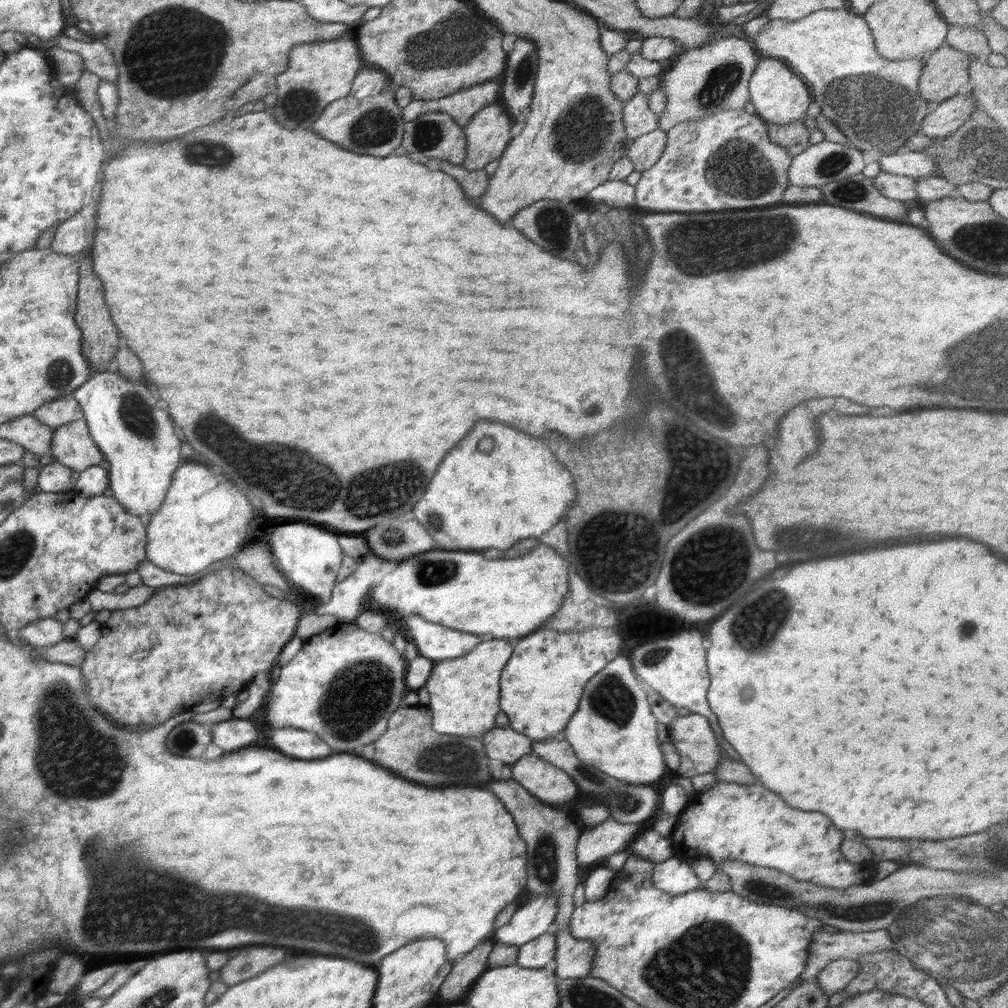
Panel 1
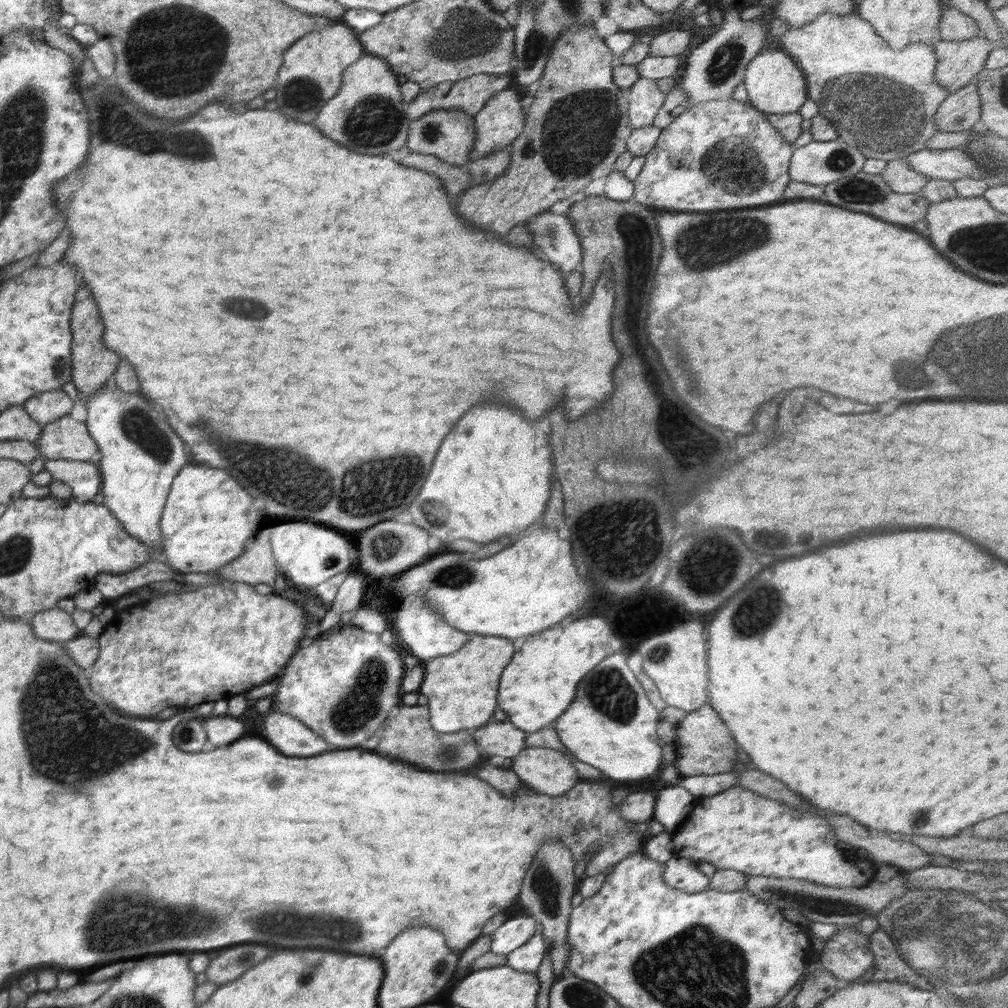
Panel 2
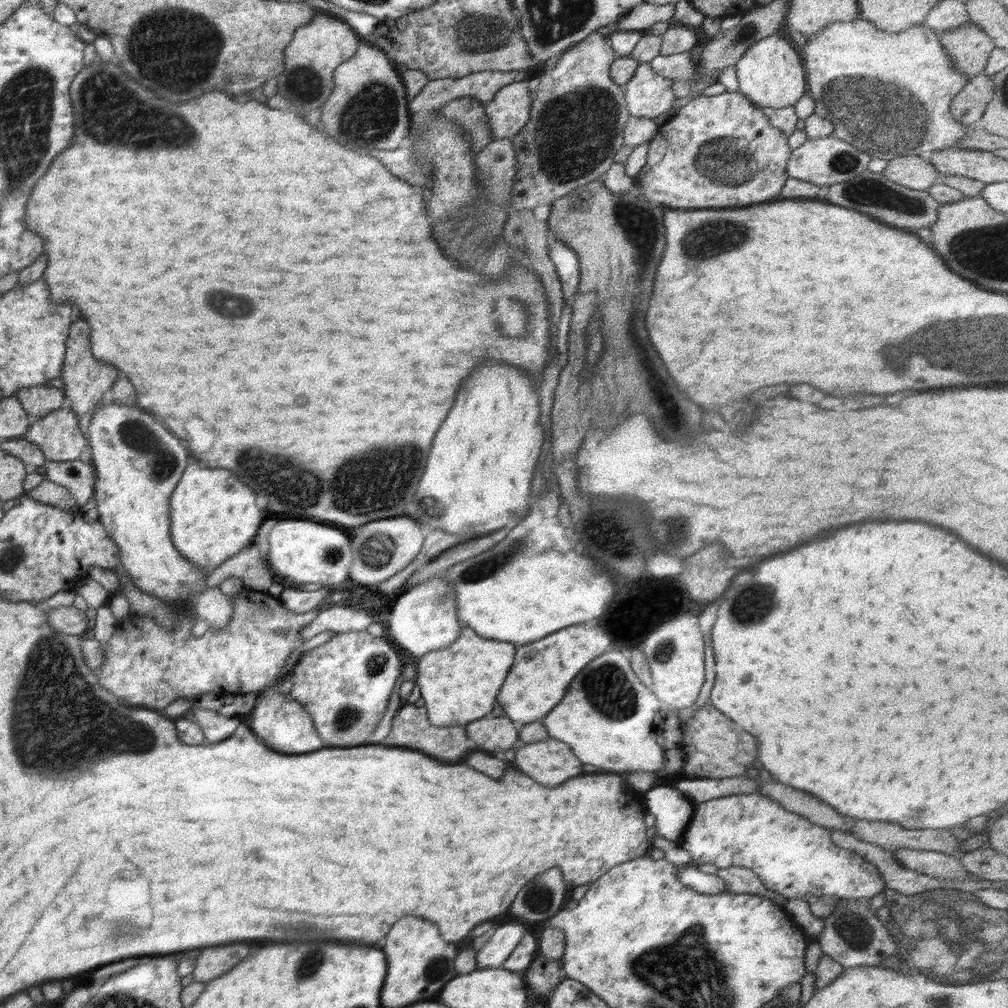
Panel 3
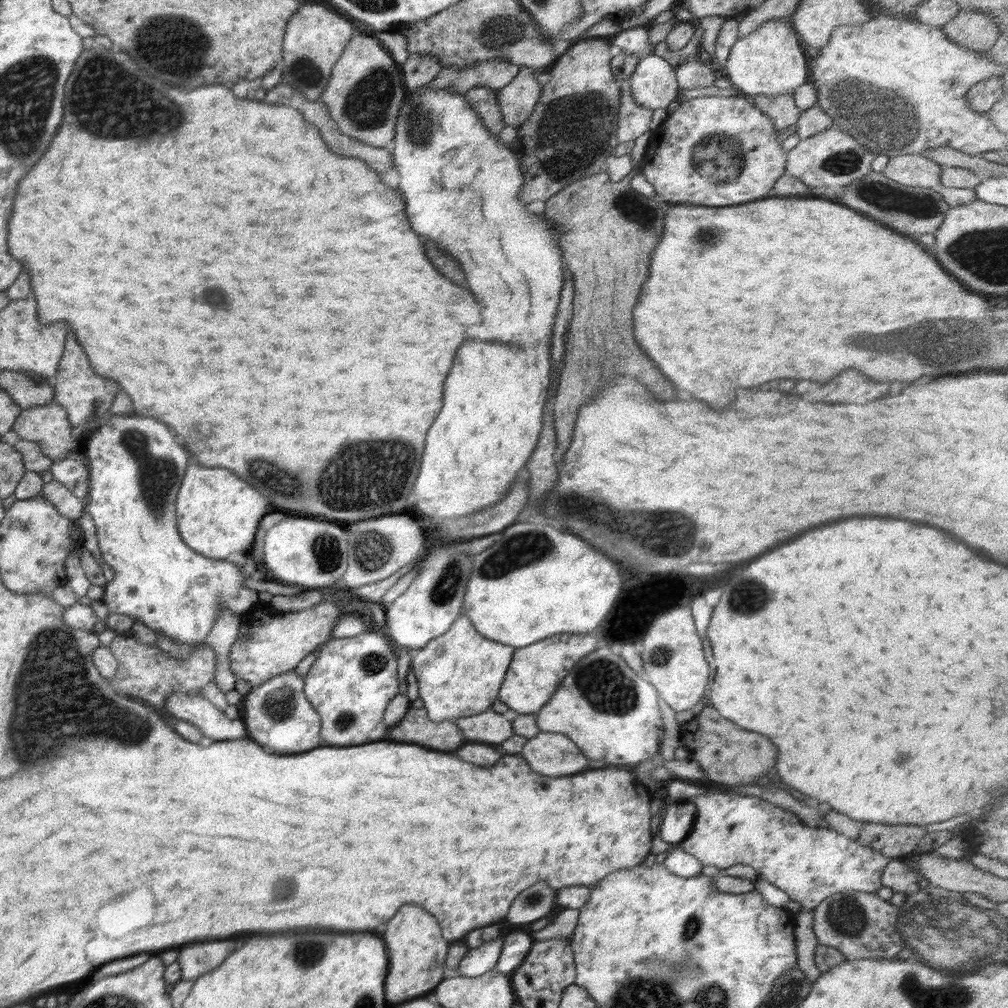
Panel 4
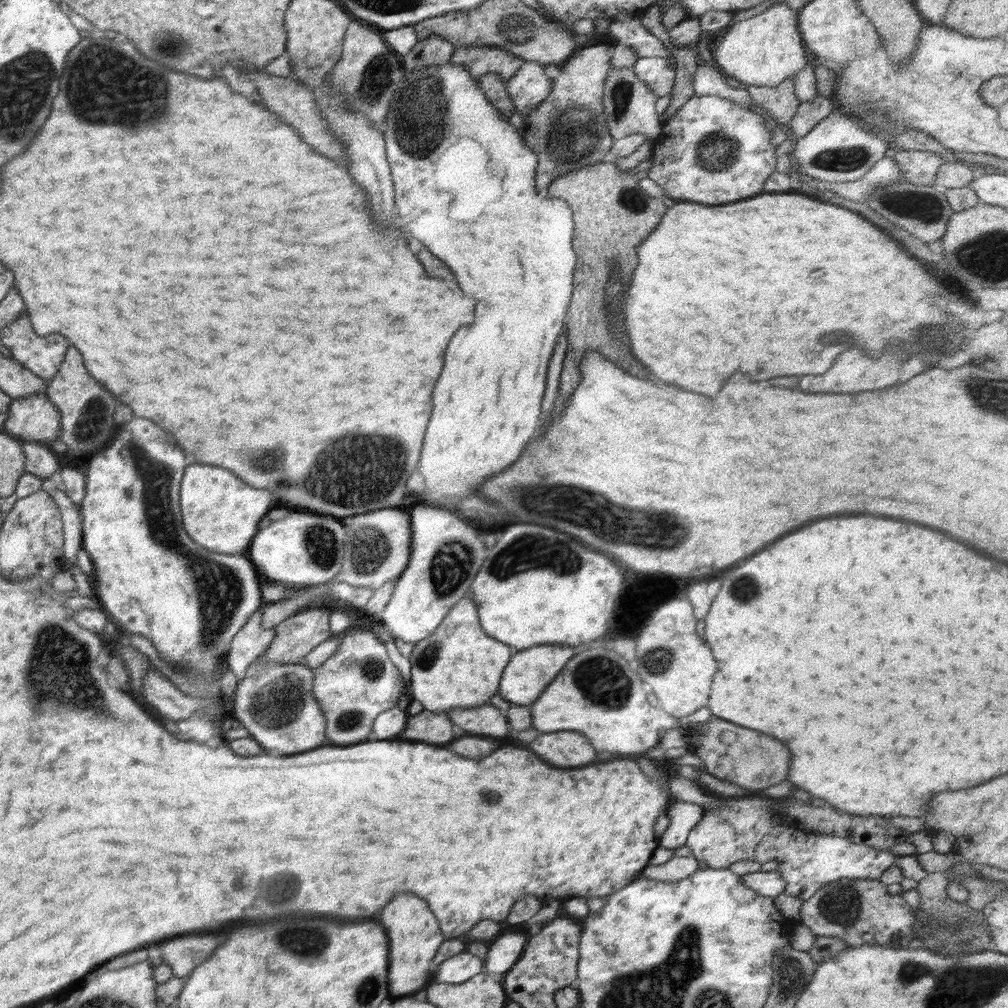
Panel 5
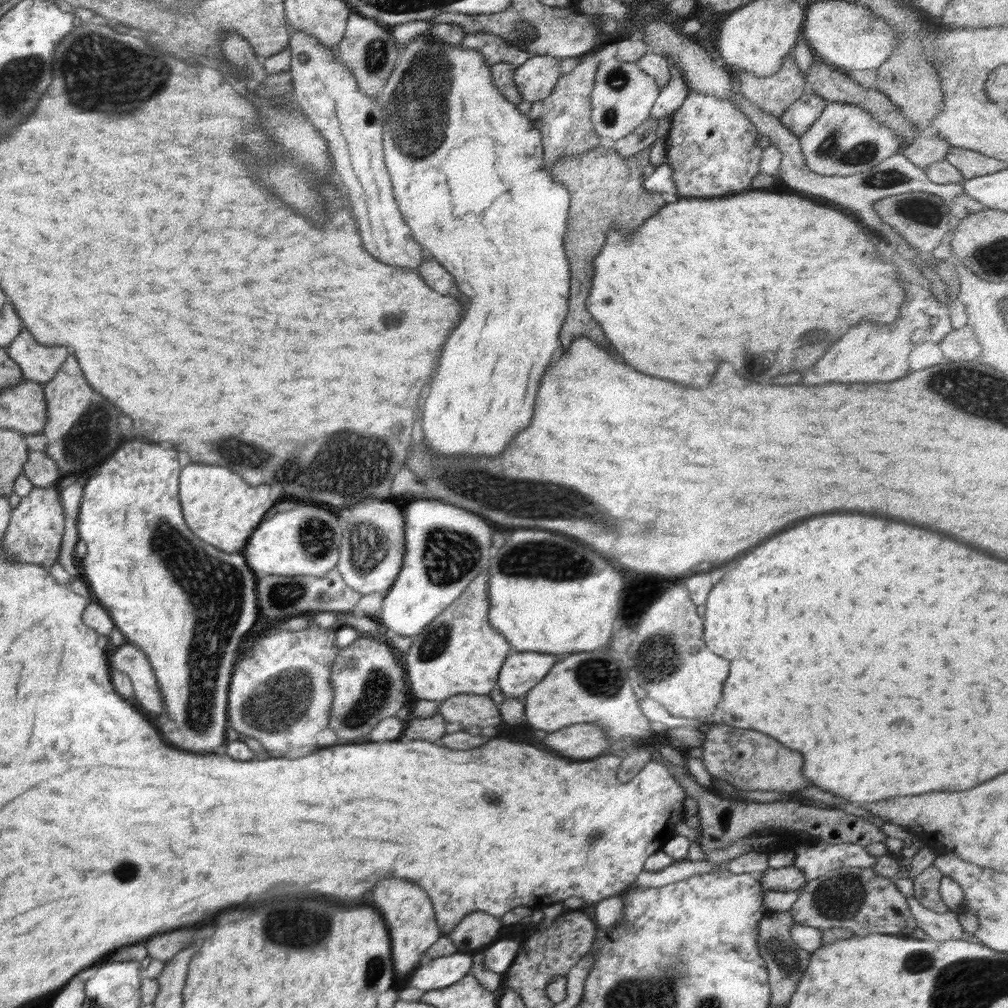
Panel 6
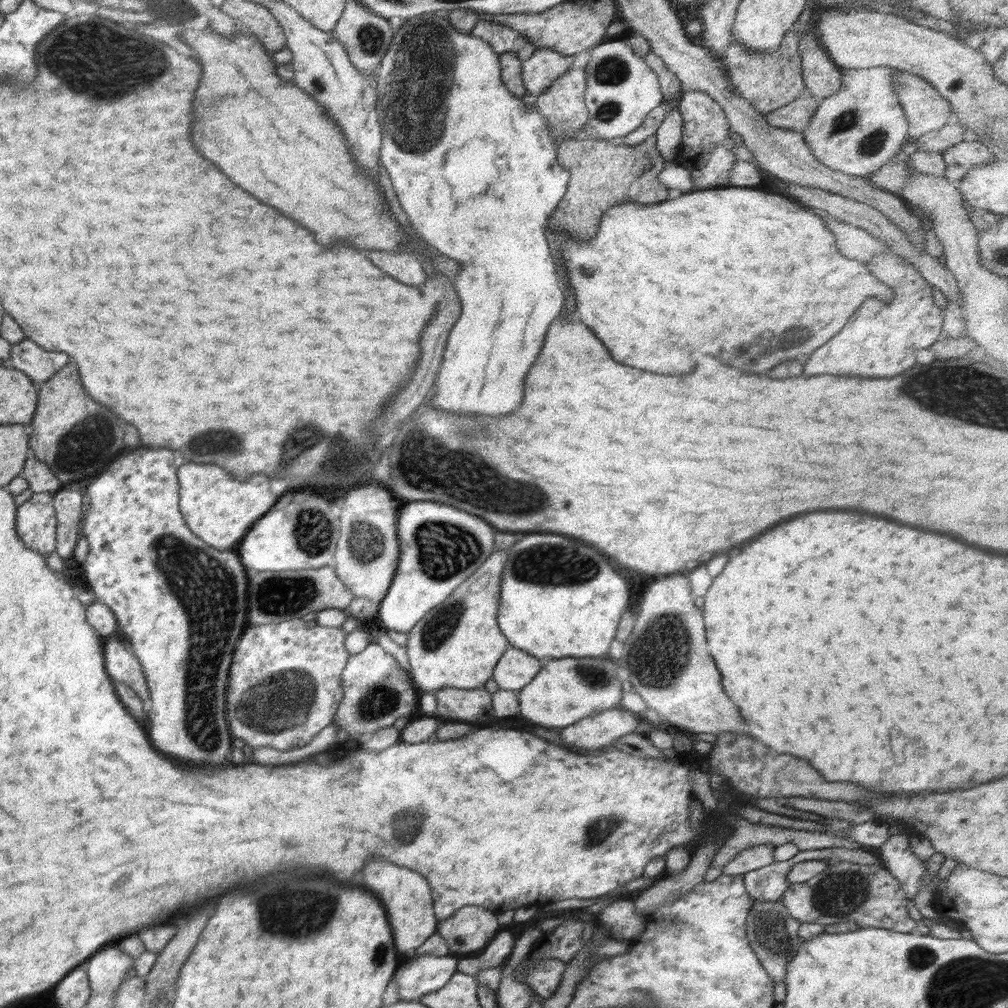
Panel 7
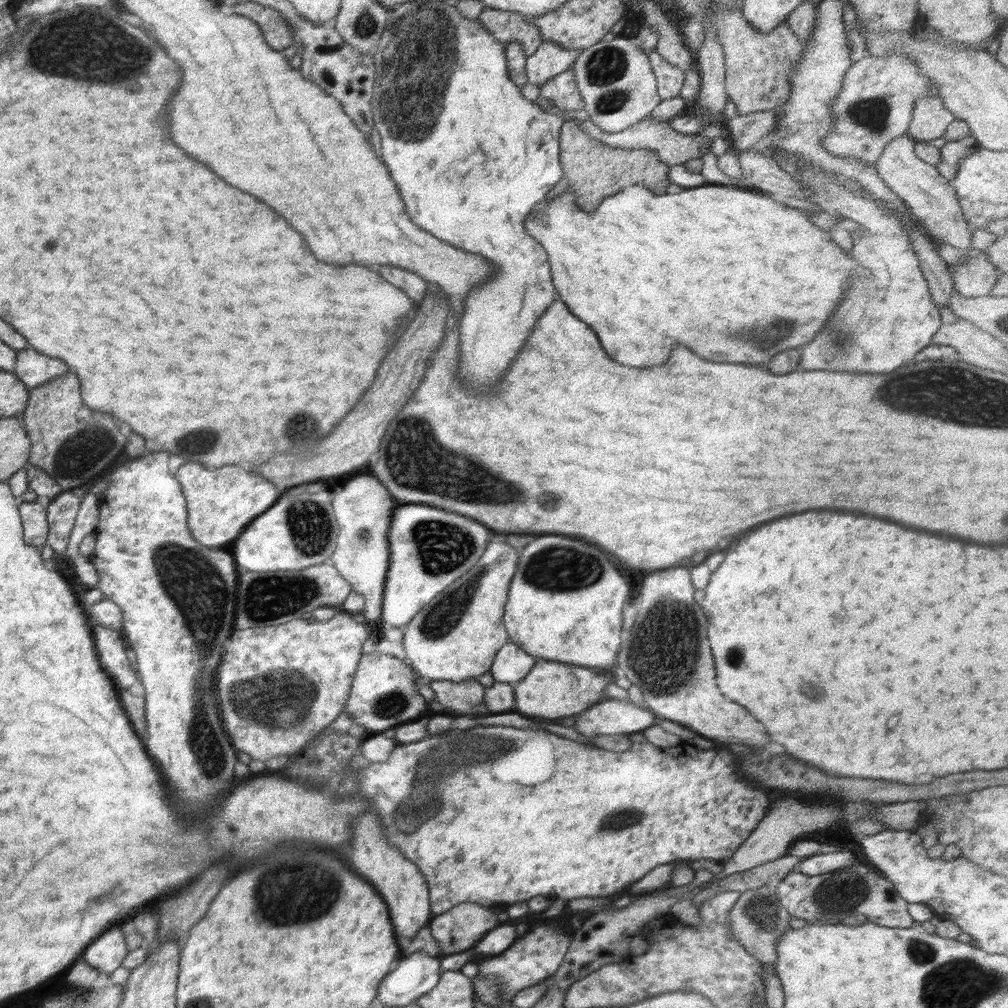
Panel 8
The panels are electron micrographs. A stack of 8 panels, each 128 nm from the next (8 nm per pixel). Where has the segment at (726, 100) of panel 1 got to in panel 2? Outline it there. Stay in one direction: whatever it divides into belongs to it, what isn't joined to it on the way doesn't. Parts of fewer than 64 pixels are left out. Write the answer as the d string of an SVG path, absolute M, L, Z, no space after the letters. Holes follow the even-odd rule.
M734 8L726 9L721 26L714 29L714 33L706 42L702 42L692 51L686 65L683 66L678 86L686 92L688 107L708 100L732 98L734 88L744 82L748 62L758 56L763 49L768 31L768 22L744 21L738 17L738 12Z

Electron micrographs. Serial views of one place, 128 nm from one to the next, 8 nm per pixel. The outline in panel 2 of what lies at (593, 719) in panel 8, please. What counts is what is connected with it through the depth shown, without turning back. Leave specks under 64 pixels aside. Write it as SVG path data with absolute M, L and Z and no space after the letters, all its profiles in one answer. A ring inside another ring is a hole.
M526 747L520 751L512 762L511 770L519 776L522 783L530 786L532 790L548 796L562 796L566 794L580 778L570 762L570 756L562 754L554 748Z

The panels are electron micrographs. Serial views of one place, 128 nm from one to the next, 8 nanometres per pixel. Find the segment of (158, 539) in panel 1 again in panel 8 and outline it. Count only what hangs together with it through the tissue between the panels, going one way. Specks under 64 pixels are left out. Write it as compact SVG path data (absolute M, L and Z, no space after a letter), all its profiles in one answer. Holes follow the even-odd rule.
M187 462L178 468L175 475L182 484L188 510L188 530L192 538L204 546L228 544L236 540L254 518L277 502L281 495L277 486L258 472L252 474L250 470L242 468L242 465L240 468L235 465L212 470L200 462Z

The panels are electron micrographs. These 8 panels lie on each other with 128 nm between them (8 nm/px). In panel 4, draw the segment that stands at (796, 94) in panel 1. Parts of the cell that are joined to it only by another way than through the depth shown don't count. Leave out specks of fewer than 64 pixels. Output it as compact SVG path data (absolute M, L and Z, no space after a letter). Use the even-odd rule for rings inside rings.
M772 20L761 25L750 37L740 39L732 46L726 64L720 74L732 81L740 92L754 98L762 96L794 95L794 92L806 82L808 70L802 43L793 30L790 20Z

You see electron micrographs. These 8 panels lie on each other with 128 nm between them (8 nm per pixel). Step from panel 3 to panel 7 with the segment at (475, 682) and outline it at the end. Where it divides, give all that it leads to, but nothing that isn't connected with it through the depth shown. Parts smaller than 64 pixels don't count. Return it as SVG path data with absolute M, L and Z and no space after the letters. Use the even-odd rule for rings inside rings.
M498 550L482 564L464 584L460 584L444 602L432 608L428 614L422 616L419 624L407 634L406 650L408 664L412 669L411 677L414 686L421 692L438 692L442 688L470 688L484 687L490 680L497 662L511 644L497 626L498 605L500 605L500 585L502 585L502 569L506 563L506 550Z

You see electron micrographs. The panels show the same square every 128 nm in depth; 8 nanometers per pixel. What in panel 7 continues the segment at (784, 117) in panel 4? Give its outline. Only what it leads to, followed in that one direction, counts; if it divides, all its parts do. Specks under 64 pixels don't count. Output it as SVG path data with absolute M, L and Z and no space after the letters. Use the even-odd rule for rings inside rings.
M790 30L778 50L772 54L758 54L758 52L752 52L737 43L732 43L725 50L722 62L730 83L734 84L734 91L746 101L750 101L756 110L768 114L768 112L782 108L796 100L805 88L798 48L799 40L795 36L795 31Z

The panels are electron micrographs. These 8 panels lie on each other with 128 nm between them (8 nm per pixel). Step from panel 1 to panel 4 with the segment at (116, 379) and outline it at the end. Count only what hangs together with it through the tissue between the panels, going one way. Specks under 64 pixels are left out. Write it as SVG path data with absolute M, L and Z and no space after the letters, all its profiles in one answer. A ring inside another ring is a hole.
M115 414L106 421L106 423L100 425L86 439L86 442L82 444L83 449L87 452L87 457L90 461L90 478L89 478L89 497L85 501L86 508L90 517L93 519L96 534L98 538L98 546L102 558L106 564L109 564L114 571L114 578L108 581L104 586L104 596L102 598L104 604L108 606L110 612L118 614L127 614L135 622L142 622L152 631L162 633L165 636L169 636L171 639L177 642L192 645L198 645L198 643L206 642L206 635L210 633L210 628L213 628L216 621L216 615L222 613L224 609L230 609L232 612L241 615L248 609L252 608L252 605L256 604L259 600L259 592L254 589L244 586L246 576L242 574L240 570L240 564L228 562L228 560L213 560L207 557L201 556L196 552L193 552L182 540L182 536L178 534L177 528L177 512L174 510L174 502L176 502L176 494L178 494L178 488L180 488L180 482L182 482L182 476L186 472L188 462L188 452L174 440L174 436L166 430L164 424L156 422L154 418L148 418L148 416L130 416L125 414Z

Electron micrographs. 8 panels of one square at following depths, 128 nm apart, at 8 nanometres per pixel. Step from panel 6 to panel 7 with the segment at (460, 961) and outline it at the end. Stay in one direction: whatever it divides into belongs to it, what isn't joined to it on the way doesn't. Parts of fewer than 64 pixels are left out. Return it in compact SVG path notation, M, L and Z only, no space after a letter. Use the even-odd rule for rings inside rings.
M428 954L416 959L409 959L397 969L394 977L400 1001L419 1001L430 992L437 992L436 990L440 990L456 976L458 968L458 959L450 954L446 956Z

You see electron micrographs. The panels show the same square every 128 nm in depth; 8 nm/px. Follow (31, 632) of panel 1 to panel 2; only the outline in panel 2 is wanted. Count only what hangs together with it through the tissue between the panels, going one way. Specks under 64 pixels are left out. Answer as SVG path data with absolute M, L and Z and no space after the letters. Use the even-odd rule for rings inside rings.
M48 608L30 618L32 632L40 640L50 640L50 642L64 642L72 640L80 635L74 627L71 614L60 608Z

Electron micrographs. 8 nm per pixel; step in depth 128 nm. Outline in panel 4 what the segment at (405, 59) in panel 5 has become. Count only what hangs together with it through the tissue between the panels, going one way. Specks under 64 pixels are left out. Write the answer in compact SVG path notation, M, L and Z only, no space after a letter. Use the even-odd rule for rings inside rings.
M410 54L406 62L399 67L407 90L416 90L429 84L442 70L438 58L434 58L432 54Z

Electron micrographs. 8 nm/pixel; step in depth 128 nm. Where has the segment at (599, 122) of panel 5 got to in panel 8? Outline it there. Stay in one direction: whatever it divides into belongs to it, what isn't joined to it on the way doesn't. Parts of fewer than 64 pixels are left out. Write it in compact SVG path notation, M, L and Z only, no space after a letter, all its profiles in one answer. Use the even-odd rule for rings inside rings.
M572 70L562 72L539 87L539 96L560 110L582 110L584 101L576 86L575 73Z

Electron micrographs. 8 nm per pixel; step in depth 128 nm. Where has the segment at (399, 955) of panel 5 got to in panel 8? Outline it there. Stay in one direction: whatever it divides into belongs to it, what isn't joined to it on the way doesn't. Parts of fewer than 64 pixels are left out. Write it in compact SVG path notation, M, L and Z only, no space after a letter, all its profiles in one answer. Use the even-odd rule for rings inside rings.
M372 814L358 816L354 822L354 840L352 840L352 864L362 876L368 876L366 881L381 895L388 907L391 923L394 924L395 936L402 944L412 940L418 930L427 926L434 916L430 908L428 883L418 868L400 856L400 850L388 846L384 834L380 830L378 820Z

